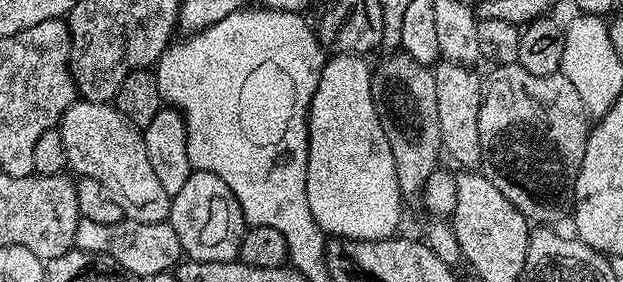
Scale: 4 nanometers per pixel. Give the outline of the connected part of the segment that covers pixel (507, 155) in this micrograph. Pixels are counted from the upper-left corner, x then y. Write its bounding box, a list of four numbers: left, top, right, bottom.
[479,66,591,224]

